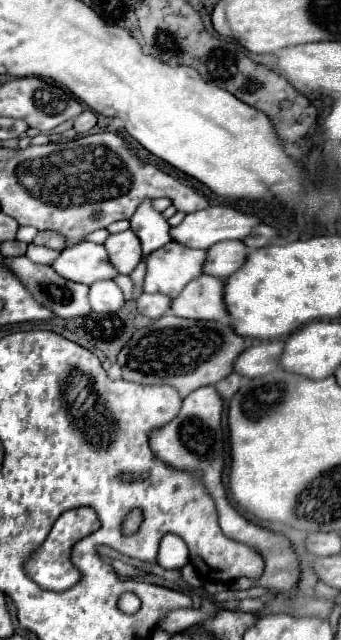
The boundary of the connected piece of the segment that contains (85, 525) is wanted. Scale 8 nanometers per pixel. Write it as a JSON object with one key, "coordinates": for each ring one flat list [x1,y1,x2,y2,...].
{"coordinates":[[74,508,64,512,56,524,52,526,52,532,48,534,48,538,44,540,44,544,40,548,36,548,32,552,32,556,24,562,24,572,44,590,52,590,52,592,64,592,70,590,72,586,76,586,82,578,80,570,72,566,70,562,70,548,74,542,78,542,80,538,96,532,100,528,100,520,96,516,96,512,92,508]]}

